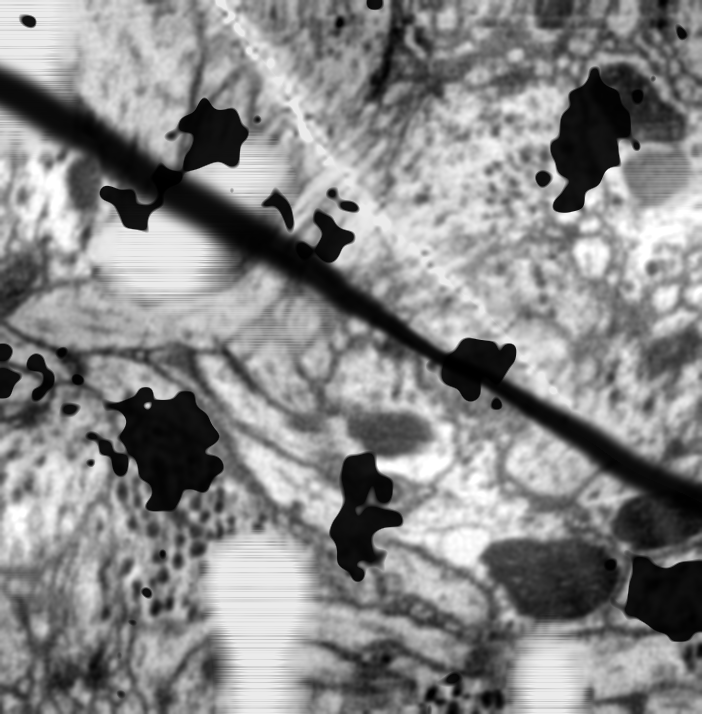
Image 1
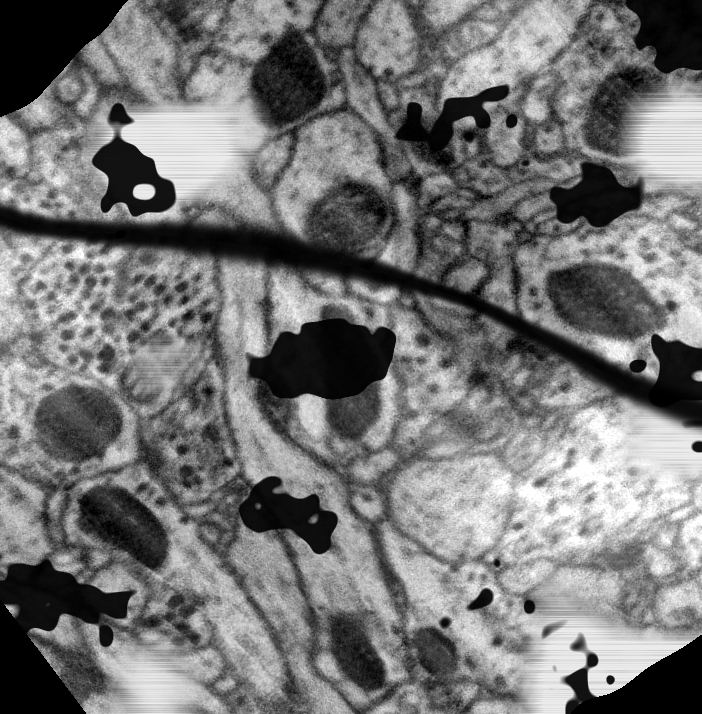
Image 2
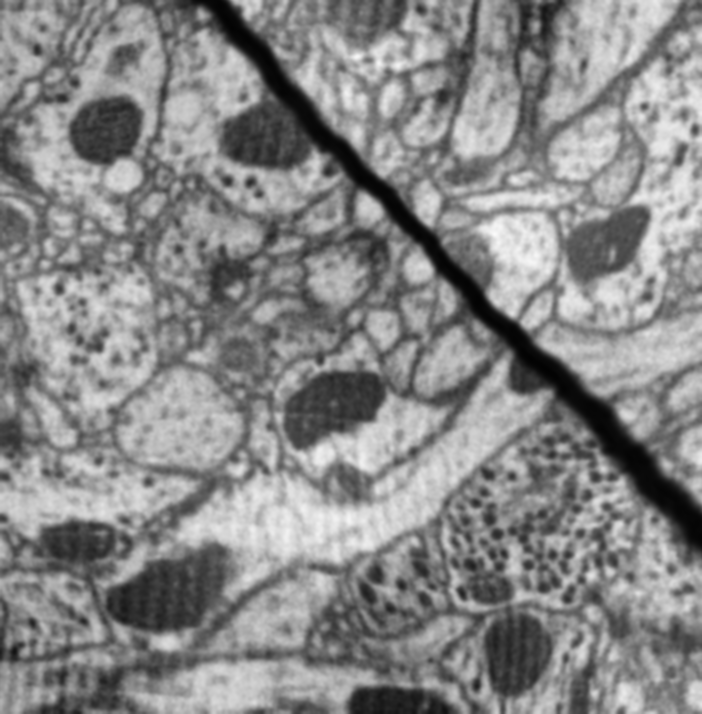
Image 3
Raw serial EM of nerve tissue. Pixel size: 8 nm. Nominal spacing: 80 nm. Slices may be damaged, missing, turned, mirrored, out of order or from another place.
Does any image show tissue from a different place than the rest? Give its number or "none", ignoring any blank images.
none

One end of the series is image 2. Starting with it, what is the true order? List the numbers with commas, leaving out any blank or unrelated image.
2, 3, 1

